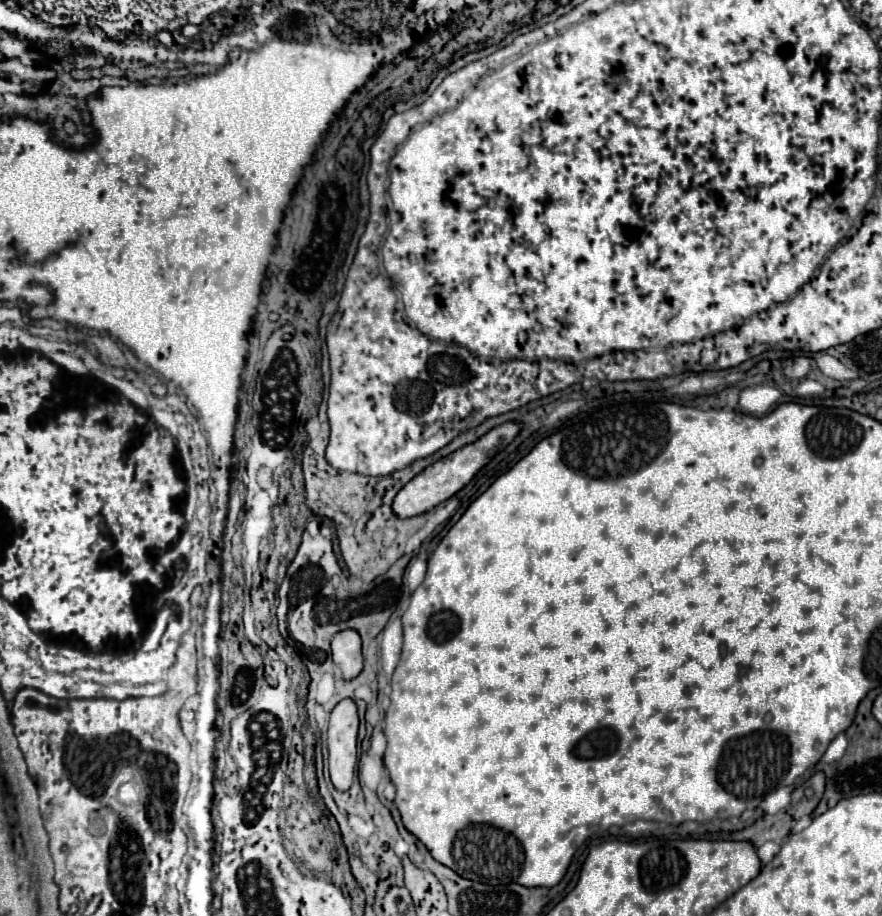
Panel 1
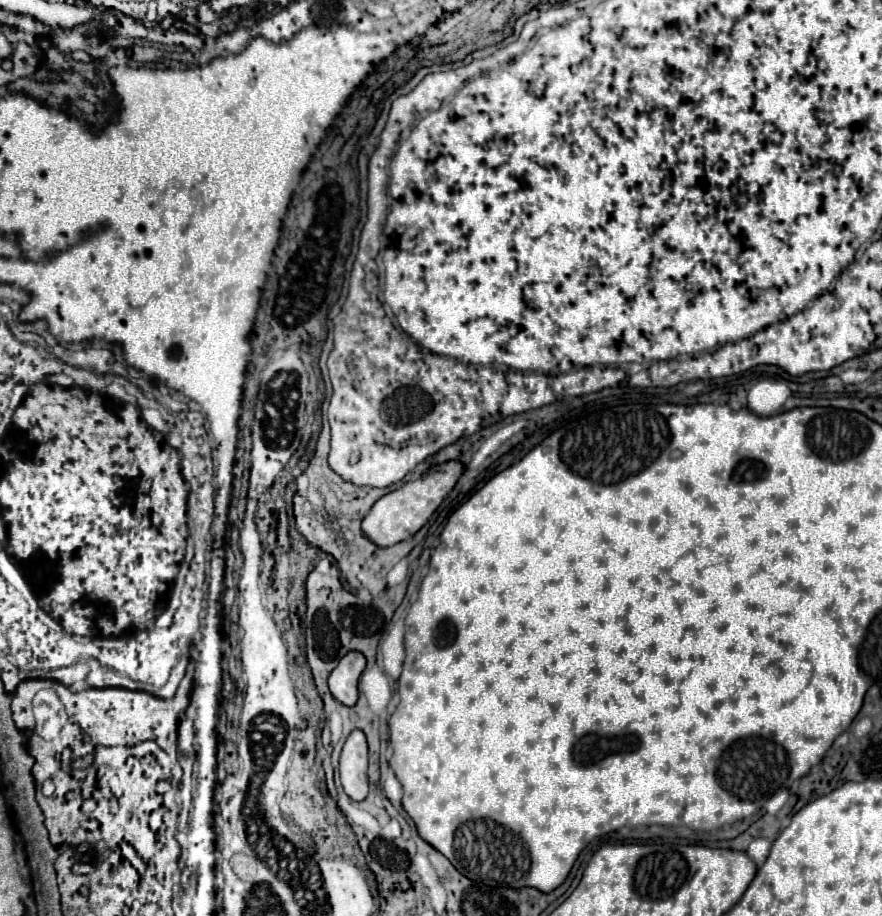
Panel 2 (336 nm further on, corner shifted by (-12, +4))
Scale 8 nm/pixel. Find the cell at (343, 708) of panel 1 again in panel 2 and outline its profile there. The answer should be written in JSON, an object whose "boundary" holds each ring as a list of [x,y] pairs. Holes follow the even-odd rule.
{"boundary":[[[352,730],[340,754],[340,780],[352,800],[364,800],[368,794],[368,744],[362,730]]]}

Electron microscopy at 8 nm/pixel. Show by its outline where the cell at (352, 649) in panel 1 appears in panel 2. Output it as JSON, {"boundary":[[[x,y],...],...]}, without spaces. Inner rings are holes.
{"boundary":[[[352,650],[348,652],[340,664],[332,670],[328,684],[330,692],[334,694],[336,700],[340,700],[346,706],[354,706],[358,700],[358,678],[362,670],[366,668],[366,658],[362,652]]]}

